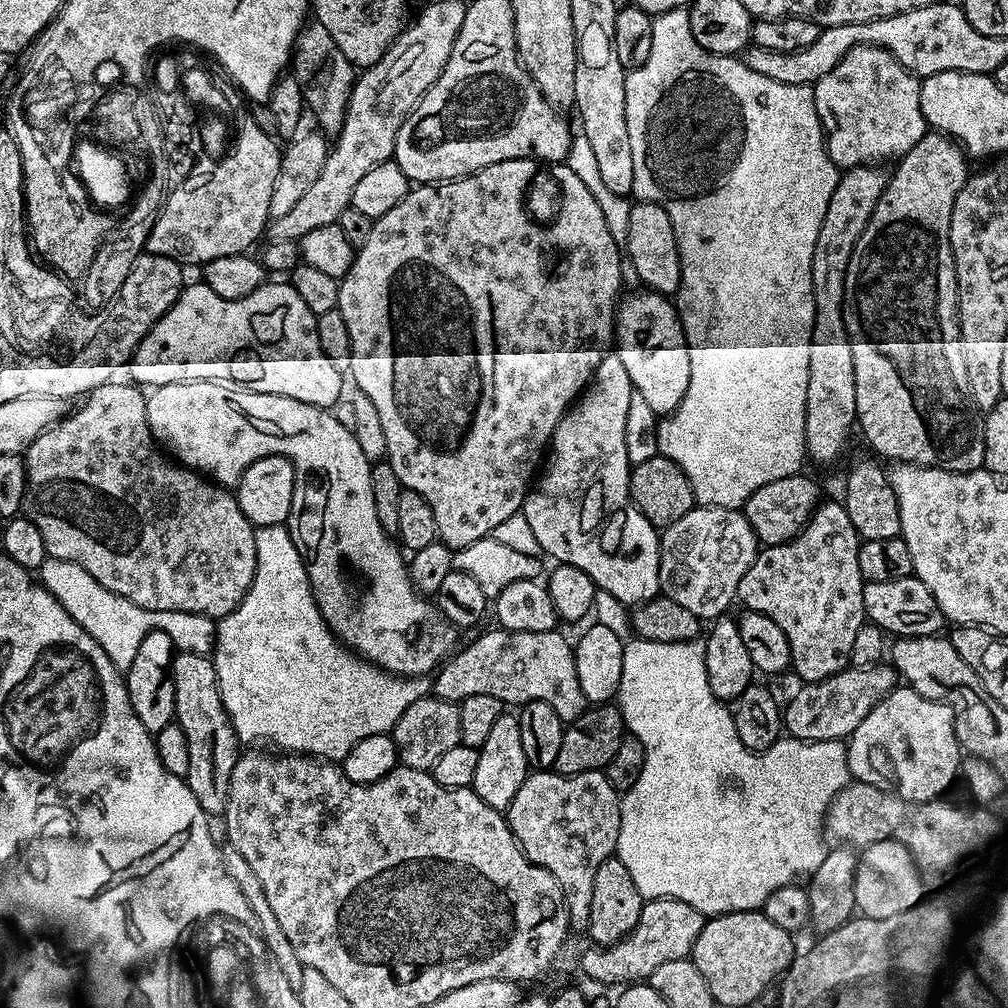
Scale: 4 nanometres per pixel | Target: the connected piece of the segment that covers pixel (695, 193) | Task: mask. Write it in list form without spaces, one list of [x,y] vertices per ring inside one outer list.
[[[683,8],[663,13],[662,18],[653,19],[654,35],[650,42],[650,58],[642,66],[631,69],[626,75],[626,130],[630,130],[630,151],[634,153],[634,182],[631,195],[636,200],[654,202],[670,214],[670,222],[676,231],[680,251],[682,278],[680,291],[674,297],[676,311],[684,327],[684,337],[690,350],[690,386],[676,407],[675,413],[665,416],[658,423],[654,410],[642,394],[633,391],[630,411],[626,413],[626,458],[629,465],[650,462],[658,453],[670,458],[690,478],[697,505],[706,508],[743,509],[745,502],[762,486],[778,482],[778,478],[790,478],[806,464],[804,435],[806,434],[806,386],[810,382],[810,342],[814,330],[814,294],[812,293],[812,271],[814,242],[818,242],[818,230],[822,230],[822,218],[826,218],[826,206],[838,186],[841,169],[830,158],[824,125],[818,118],[812,88],[807,84],[790,86],[774,82],[754,74],[743,59],[736,56],[715,56],[702,50],[694,42],[688,30],[688,14]]]

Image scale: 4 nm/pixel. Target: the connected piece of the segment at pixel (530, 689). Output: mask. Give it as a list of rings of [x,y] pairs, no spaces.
[[[495,630],[484,632],[477,640],[448,657],[440,665],[432,680],[432,692],[438,700],[459,702],[474,694],[490,694],[490,698],[498,698],[501,705],[516,704],[523,706],[530,702],[546,702],[565,722],[575,722],[589,707],[588,699],[582,694],[582,686],[578,686],[578,670],[576,669],[576,653],[573,645],[560,630],[548,633],[526,633]]]

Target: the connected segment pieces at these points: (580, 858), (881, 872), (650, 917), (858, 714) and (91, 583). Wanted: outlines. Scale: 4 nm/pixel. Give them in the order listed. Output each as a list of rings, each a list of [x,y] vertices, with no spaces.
[[[536,770],[522,782],[518,794],[514,794],[514,802],[510,802],[506,809],[508,826],[520,844],[520,849],[528,855],[528,860],[554,874],[560,883],[573,929],[587,929],[590,898],[594,894],[594,874],[598,874],[598,866],[602,866],[602,862],[613,859],[618,842],[621,799],[621,793],[610,786],[603,771],[564,776],[555,770]]]
[[[883,840],[874,842],[859,853],[856,877],[853,882],[855,911],[866,919],[893,917],[913,907],[912,876],[917,875],[916,865],[910,854],[898,842]]]
[[[681,900],[647,901],[634,930],[630,930],[630,934],[623,936],[617,944],[588,946],[584,952],[584,957],[580,960],[580,968],[590,979],[597,980],[600,984],[627,986],[647,981],[648,976],[654,974],[654,970],[658,970],[658,966],[662,966],[662,962],[687,960],[691,957],[692,947],[694,942],[698,942],[698,934],[702,934],[705,919],[706,917],[701,912],[694,910],[694,906],[686,906],[686,902]]]
[[[881,662],[873,668],[847,667],[816,684],[805,683],[782,708],[782,728],[794,740],[847,741],[858,722],[898,687],[898,673],[891,663]]]
[[[49,556],[44,560],[38,569],[38,579],[46,591],[62,602],[66,614],[70,614],[70,618],[74,618],[74,622],[78,622],[78,626],[82,626],[82,630],[86,630],[86,634],[90,634],[90,638],[94,638],[94,642],[106,650],[116,668],[126,670],[130,662],[134,662],[134,654],[138,654],[138,646],[142,646],[146,631],[146,613],[142,606],[106,590],[106,586],[90,578],[82,566],[74,562],[62,562],[62,558]]]

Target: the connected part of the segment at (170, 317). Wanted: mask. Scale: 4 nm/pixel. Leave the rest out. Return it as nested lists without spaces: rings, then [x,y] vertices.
[[[203,282],[196,284],[189,283],[184,291],[180,293],[176,300],[176,305],[170,310],[166,310],[166,314],[162,314],[162,318],[158,318],[158,322],[146,334],[146,338],[136,347],[136,352],[132,355],[132,359],[126,365],[126,372],[129,372],[131,379],[137,385],[145,386],[155,390],[166,386],[167,384],[177,384],[178,382],[194,382],[195,380],[218,380],[233,386],[239,386],[241,389],[250,392],[261,392],[262,394],[278,394],[279,396],[289,396],[298,402],[306,402],[313,404],[319,408],[331,409],[333,405],[341,399],[340,391],[344,388],[344,380],[342,370],[334,362],[330,362],[330,358],[326,358],[326,354],[322,354],[322,346],[318,342],[318,334],[316,333],[316,315],[310,310],[310,306],[306,306],[306,302],[302,302],[302,298],[298,298],[298,290],[292,288],[291,283],[272,284],[265,282],[258,290],[254,290],[254,294],[246,294],[246,298],[238,298],[237,300],[227,300],[226,298],[218,298],[218,294],[214,294],[214,290],[210,290],[210,286],[206,286]]]

